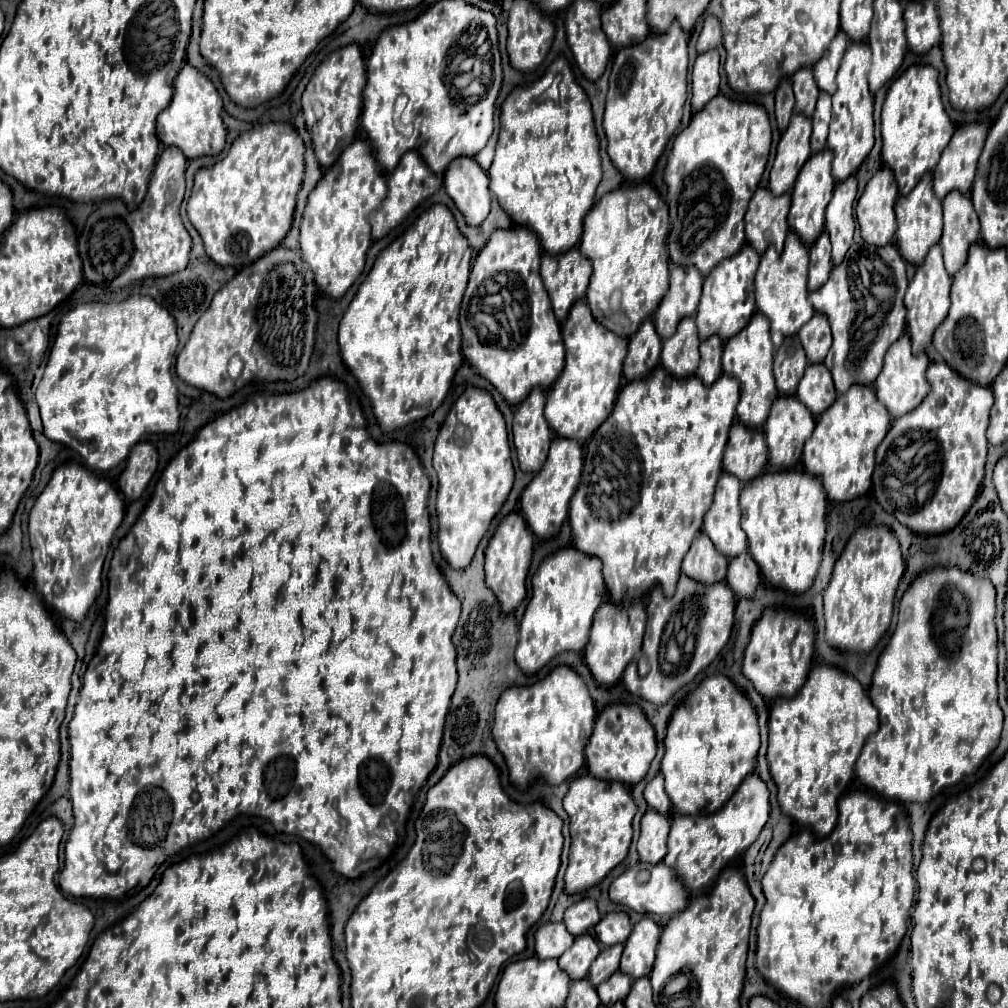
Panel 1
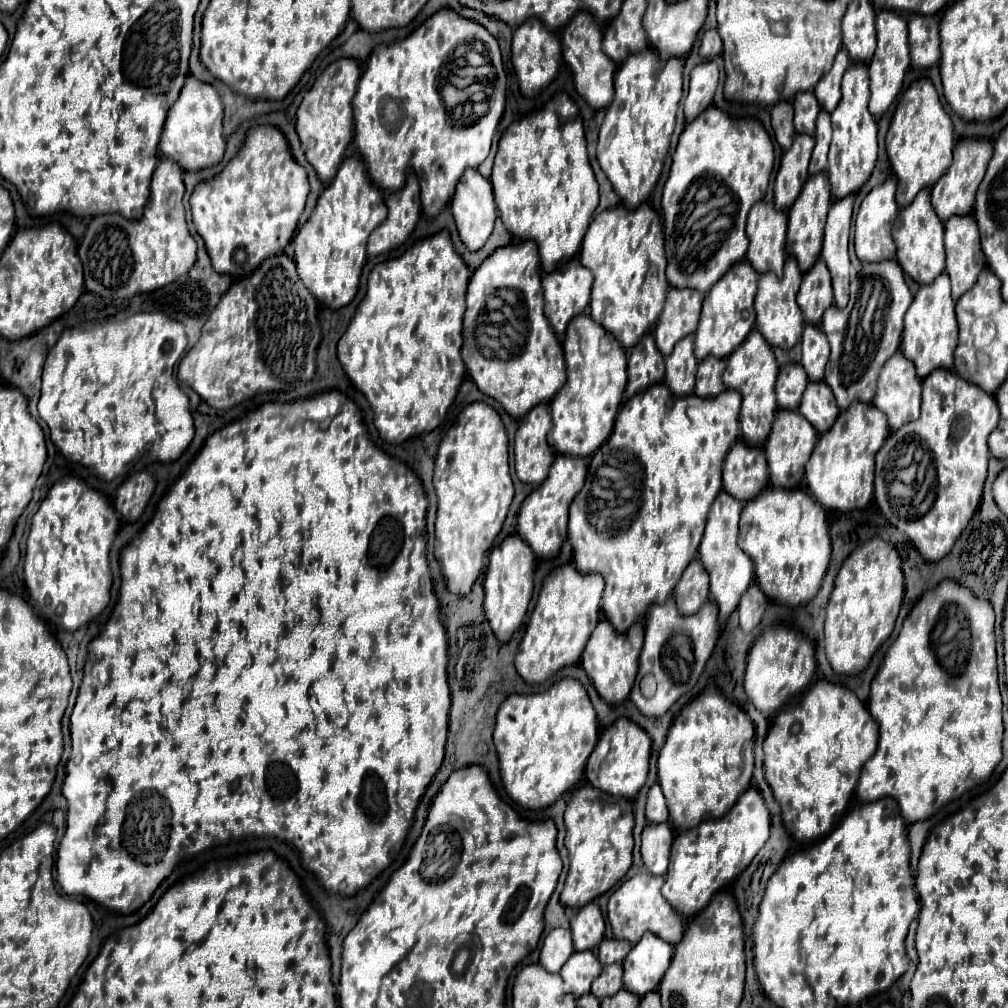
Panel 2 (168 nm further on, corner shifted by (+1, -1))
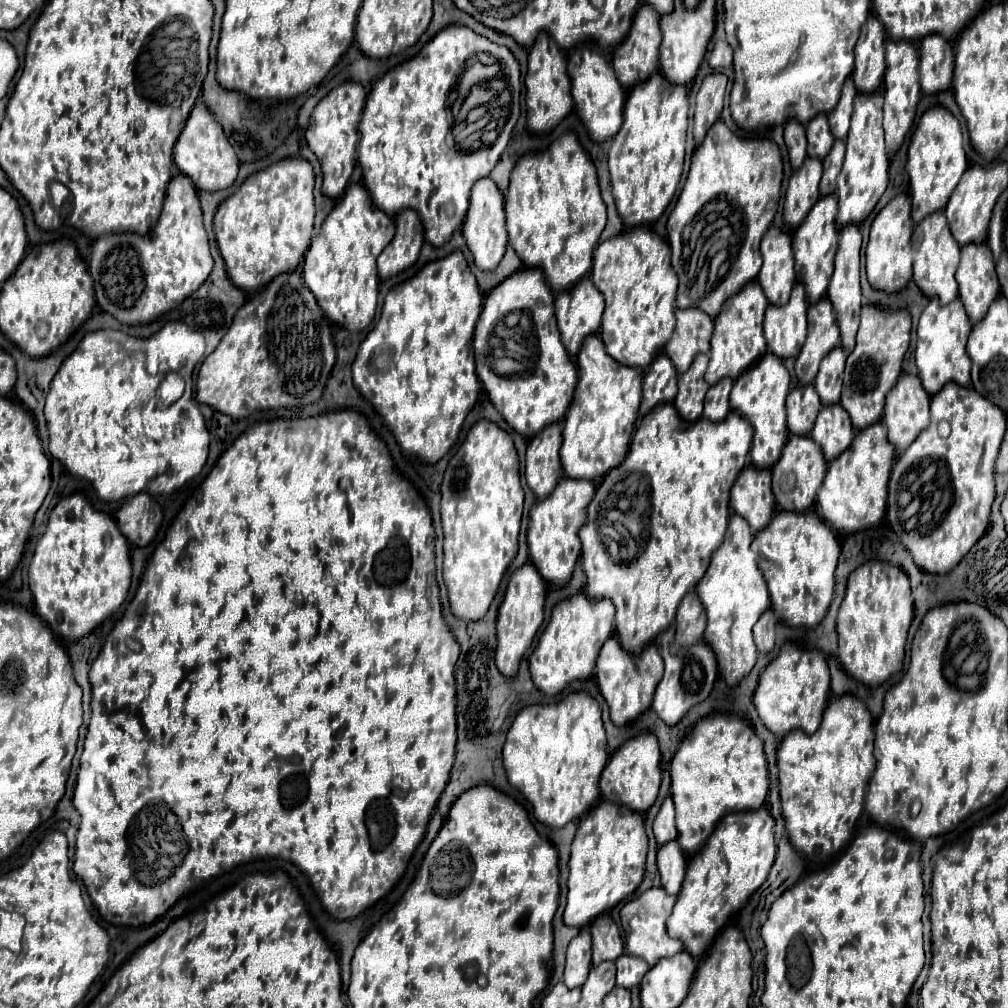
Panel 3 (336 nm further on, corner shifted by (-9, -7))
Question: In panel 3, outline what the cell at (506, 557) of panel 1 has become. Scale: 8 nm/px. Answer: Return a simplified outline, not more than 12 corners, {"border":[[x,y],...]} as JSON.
{"border":[[529,561],[497,615],[497,669],[511,677],[543,623],[545,583]]}

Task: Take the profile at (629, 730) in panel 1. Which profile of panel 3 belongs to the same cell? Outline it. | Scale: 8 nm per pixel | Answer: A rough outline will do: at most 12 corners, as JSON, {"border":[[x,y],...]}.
{"border":[[643,731],[607,761],[607,801],[635,811],[655,803],[661,783],[657,737]]}

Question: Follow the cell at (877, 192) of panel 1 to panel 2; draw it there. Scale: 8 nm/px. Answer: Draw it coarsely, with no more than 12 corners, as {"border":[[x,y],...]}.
{"border":[[891,177],[863,199],[853,239],[859,261],[895,259],[899,213]]}

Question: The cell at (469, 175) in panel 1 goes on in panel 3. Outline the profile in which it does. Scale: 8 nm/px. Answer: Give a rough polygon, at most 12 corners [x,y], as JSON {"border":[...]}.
{"border":[[479,179],[463,237],[483,271],[505,253],[504,196]]}

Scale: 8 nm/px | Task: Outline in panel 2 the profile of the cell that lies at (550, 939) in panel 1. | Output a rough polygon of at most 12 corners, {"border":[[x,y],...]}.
{"border":[[553,929],[543,943],[541,965],[559,973],[573,953],[571,931]]}

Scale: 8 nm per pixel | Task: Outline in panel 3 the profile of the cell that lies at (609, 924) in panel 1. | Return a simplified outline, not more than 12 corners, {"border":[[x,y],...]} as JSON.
{"border":[[621,955],[617,985],[625,989],[639,985],[649,965],[633,955]]}

